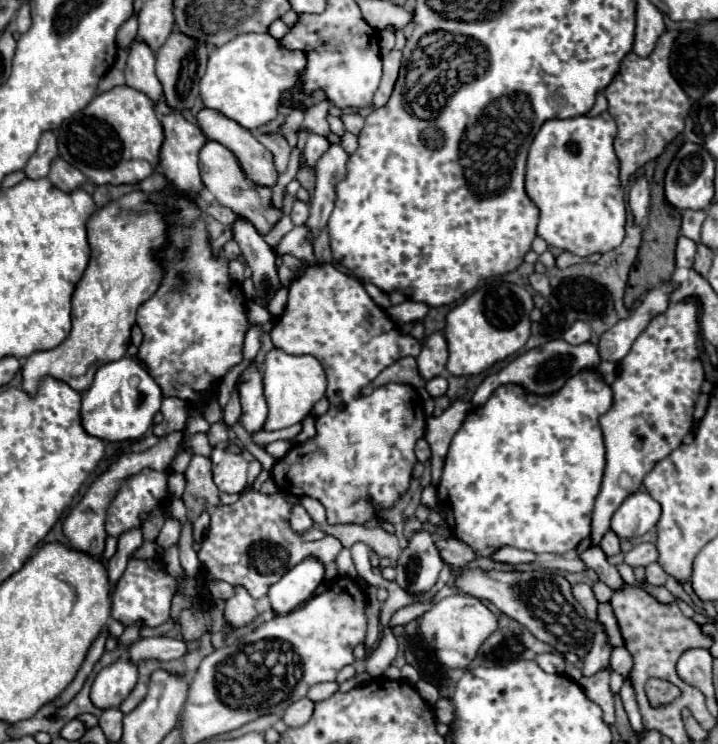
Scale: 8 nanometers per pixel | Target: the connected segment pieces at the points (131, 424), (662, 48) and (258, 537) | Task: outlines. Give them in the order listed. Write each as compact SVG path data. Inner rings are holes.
M131 357L105 363L97 369L93 385L83 391L83 427L89 435L105 441L133 441L141 439L153 425L163 393L155 379Z
M667 31L659 37L649 57L627 53L613 81L603 91L609 103L609 115L615 119L619 133L615 139L615 153L621 161L621 183L627 185L629 177L645 163L659 157L667 143L671 143L685 127L685 117L691 101L669 71L671 45L679 31Z
M247 491L237 503L219 505L211 513L211 527L199 551L199 561L207 569L205 577L221 579L231 585L243 585L253 599L261 599L273 583L277 583L307 555L315 555L325 565L335 561L343 549L341 541L331 535L316 541L301 541L289 525L289 513L291 503L283 493L263 495L259 491Z

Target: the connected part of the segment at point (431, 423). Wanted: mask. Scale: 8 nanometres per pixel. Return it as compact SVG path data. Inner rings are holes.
M455 401L443 415L439 417L429 417L427 419L427 429L425 429L425 439L431 445L431 475L433 475L433 485L439 483L441 471L443 471L443 459L447 455L447 447L453 439L453 435L459 431L463 419L471 411L471 405L465 401Z

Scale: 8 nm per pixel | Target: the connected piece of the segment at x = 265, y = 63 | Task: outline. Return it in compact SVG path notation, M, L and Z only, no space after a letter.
M243 33L215 47L209 53L207 71L201 77L201 101L209 109L217 109L247 129L261 127L277 117L279 99L295 87L295 81L307 67L303 51L291 51L269 33Z

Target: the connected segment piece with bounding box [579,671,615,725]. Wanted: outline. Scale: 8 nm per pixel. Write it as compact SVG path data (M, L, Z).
M601 671L583 683L583 677L579 681L579 687L585 691L585 695L595 701L603 709L603 719L613 725L615 723L615 703L613 693L609 691L609 671Z

